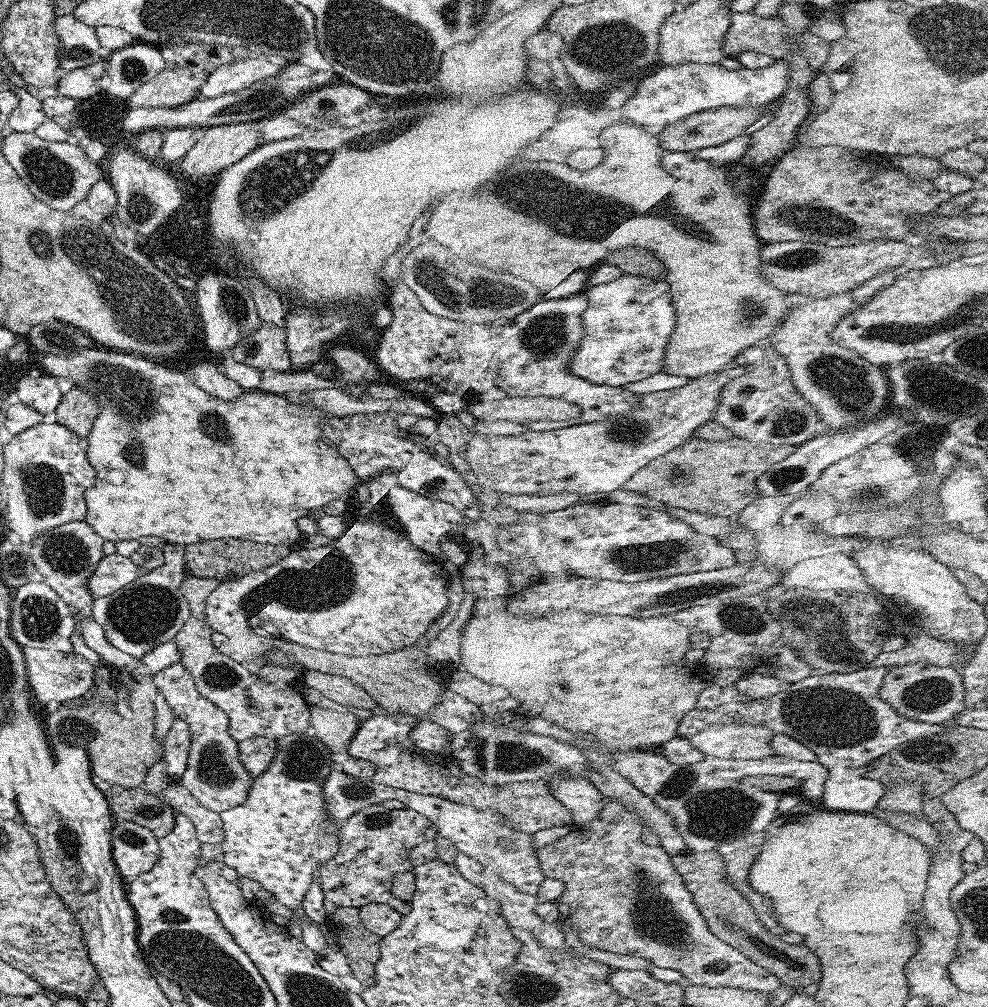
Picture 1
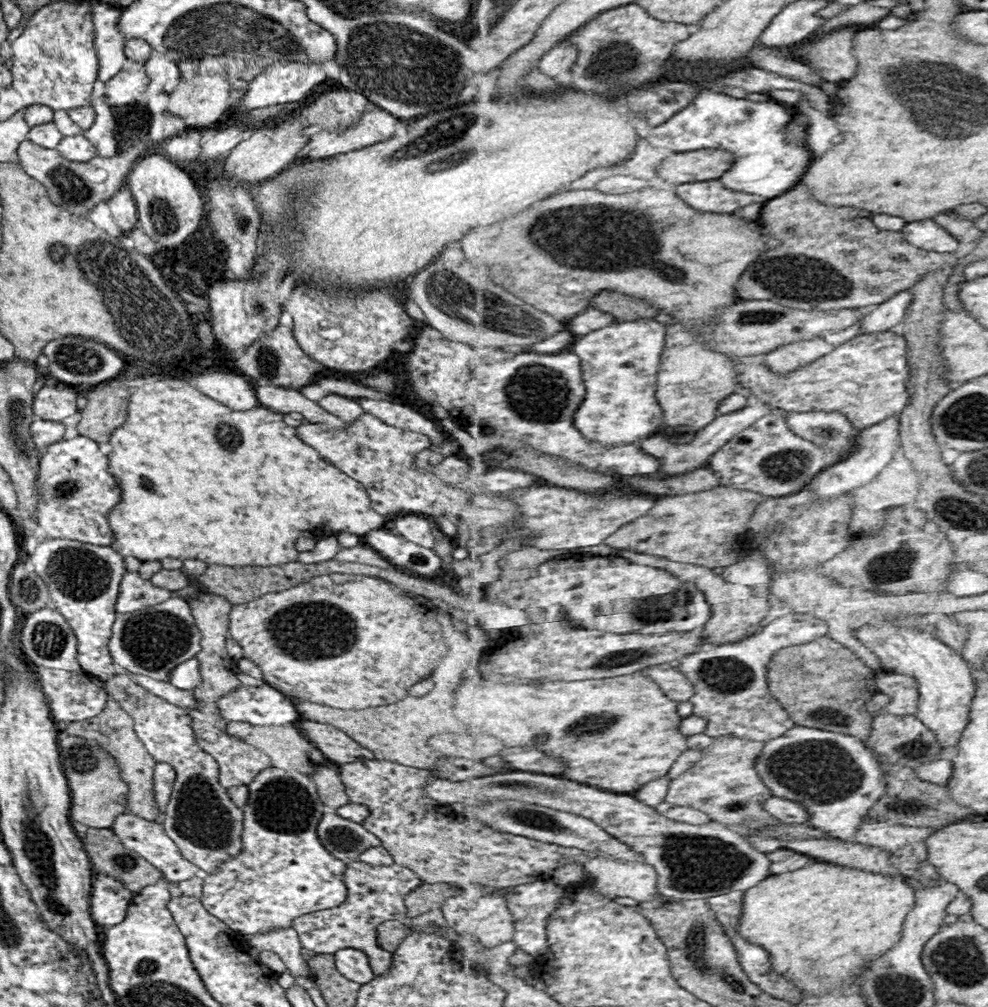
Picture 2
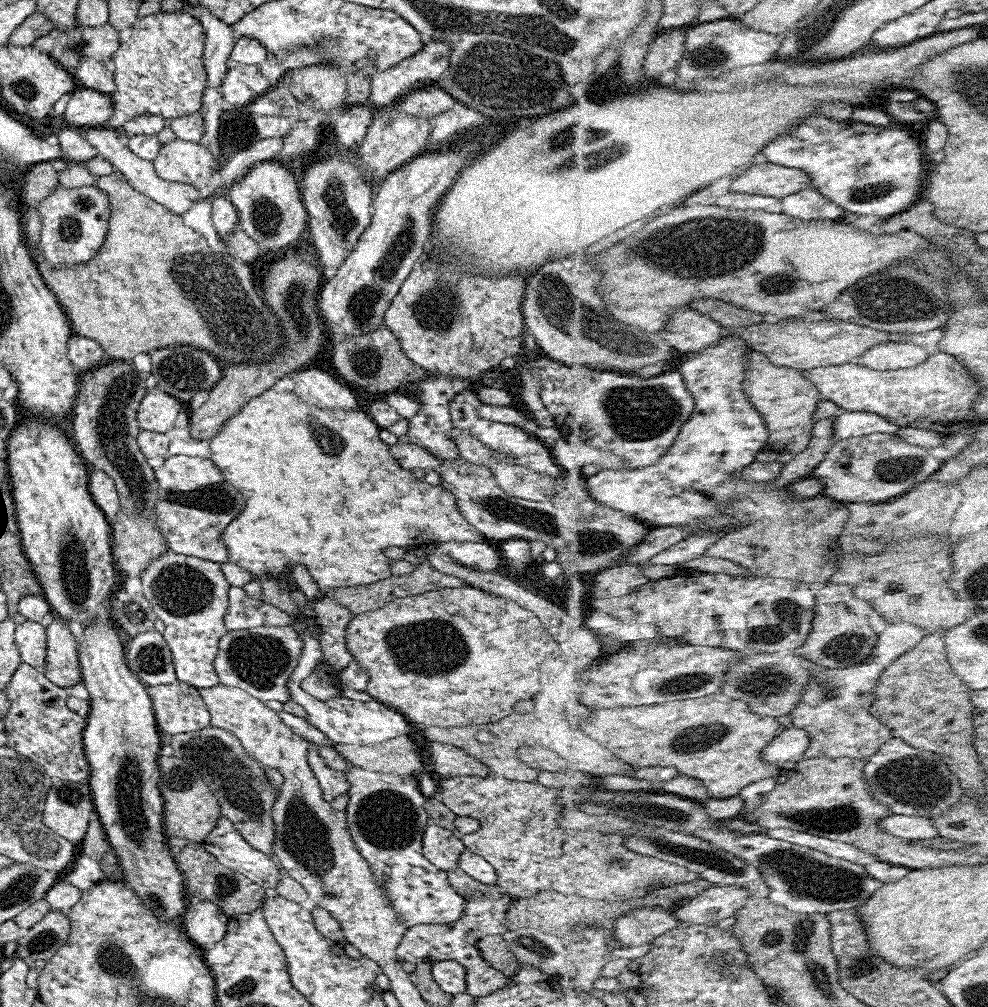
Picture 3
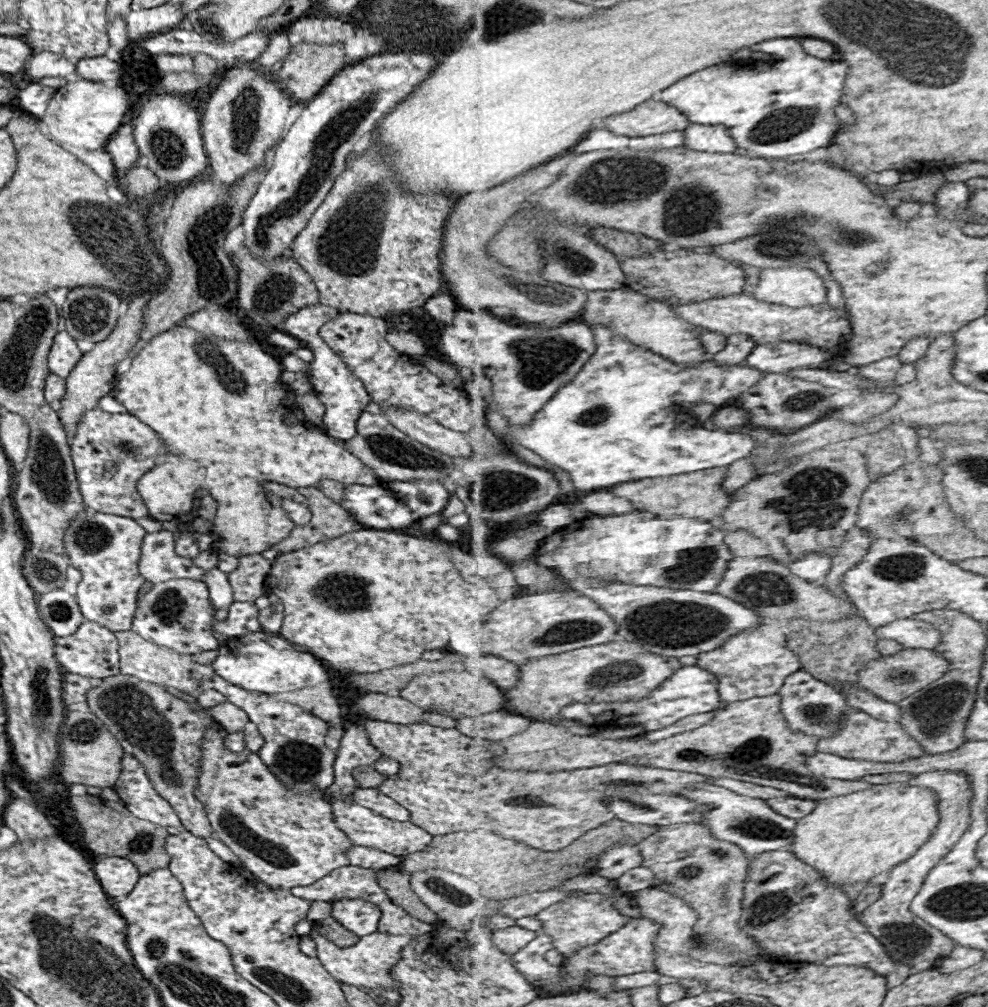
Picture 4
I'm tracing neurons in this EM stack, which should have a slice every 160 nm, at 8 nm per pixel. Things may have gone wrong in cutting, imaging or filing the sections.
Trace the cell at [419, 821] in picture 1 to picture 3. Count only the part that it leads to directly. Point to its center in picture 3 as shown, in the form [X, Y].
[483, 917]

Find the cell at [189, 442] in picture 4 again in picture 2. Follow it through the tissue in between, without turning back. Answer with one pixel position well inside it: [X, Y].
[197, 481]

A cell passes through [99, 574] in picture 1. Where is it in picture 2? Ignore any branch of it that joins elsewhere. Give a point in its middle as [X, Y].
[134, 594]

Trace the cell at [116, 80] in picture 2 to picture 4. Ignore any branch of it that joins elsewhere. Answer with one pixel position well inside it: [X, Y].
[140, 24]

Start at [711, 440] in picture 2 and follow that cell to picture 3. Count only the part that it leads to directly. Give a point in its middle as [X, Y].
[851, 424]

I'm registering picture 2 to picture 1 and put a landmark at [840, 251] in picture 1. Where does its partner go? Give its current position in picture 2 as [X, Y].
[828, 309]

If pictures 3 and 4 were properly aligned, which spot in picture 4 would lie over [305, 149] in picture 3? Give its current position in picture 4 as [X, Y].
[202, 97]

